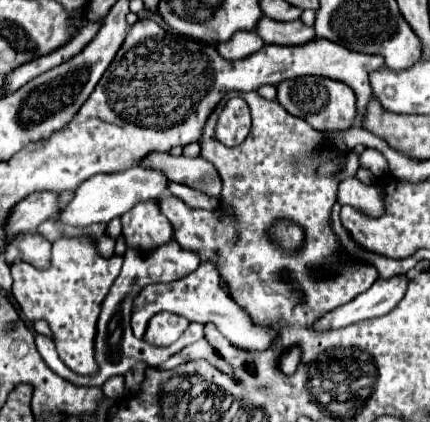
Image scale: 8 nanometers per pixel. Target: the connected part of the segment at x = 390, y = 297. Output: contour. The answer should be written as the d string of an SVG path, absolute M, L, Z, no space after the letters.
M397 275L391 279L377 279L369 287L369 291L361 293L353 301L341 305L339 309L321 317L321 321L317 321L317 325L315 325L315 329L329 331L329 329L337 329L337 327L347 327L361 319L387 315L405 297L405 291L407 291L405 275Z

